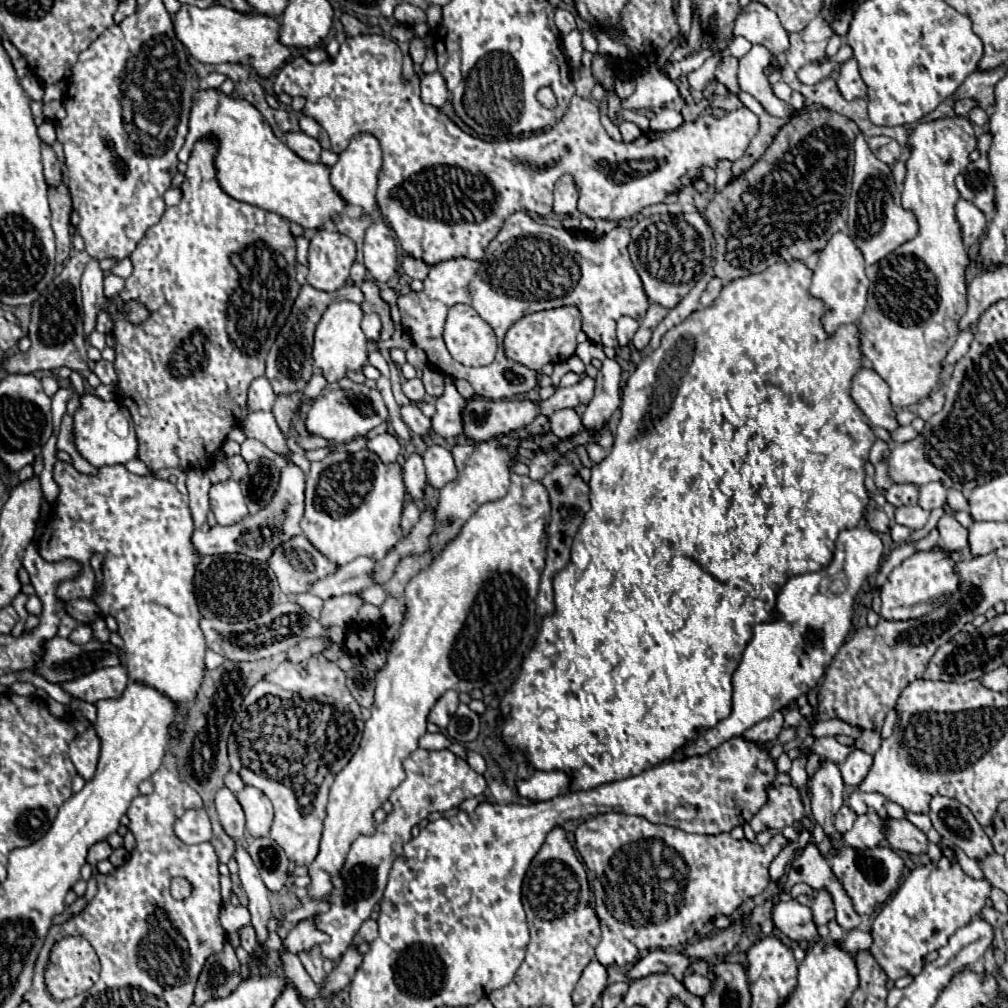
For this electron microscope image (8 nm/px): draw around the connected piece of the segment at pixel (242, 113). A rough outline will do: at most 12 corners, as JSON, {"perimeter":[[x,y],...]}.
{"perimeter":[[197,89],[187,162],[217,143],[229,197],[317,229],[347,207],[249,101]]}

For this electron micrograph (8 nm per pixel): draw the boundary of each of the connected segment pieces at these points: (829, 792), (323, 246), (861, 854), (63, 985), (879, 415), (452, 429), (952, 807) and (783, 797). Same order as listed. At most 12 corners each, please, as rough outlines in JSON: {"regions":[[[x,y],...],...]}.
{"regions":[[[823,759],[811,777],[811,809],[829,837],[843,805],[837,763]],[[319,229],[309,245],[311,287],[327,293],[347,283],[355,243]],[[889,847],[829,851],[831,871],[851,881],[859,915],[897,889],[903,859]],[[83,937],[59,939],[45,967],[63,1001],[99,979],[99,957]],[[871,367],[851,381],[869,425],[895,431],[889,385]],[[455,385],[437,399],[431,429],[443,439],[463,435],[463,405]],[[935,795],[929,817],[935,831],[971,859],[993,845],[973,813]],[[779,785],[751,819],[763,825],[793,825],[805,817],[799,789]]]}

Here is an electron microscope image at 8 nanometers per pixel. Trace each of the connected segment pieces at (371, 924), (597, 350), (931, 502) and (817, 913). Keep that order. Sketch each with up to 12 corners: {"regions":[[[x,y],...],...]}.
{"regions":[[[373,919],[361,925],[357,939],[371,943],[377,937]],[[589,340],[577,345],[575,355],[586,365],[606,358],[602,345]],[[941,483],[919,487],[919,507],[931,511],[945,505]],[[827,891],[811,903],[815,925],[827,925],[835,919],[831,895]]]}

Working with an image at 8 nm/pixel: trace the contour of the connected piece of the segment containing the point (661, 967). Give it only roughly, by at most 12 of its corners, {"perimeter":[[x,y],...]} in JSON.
{"perimeter":[[651,951],[627,973],[641,979],[651,973],[671,973],[683,981],[693,957],[677,951]]}

